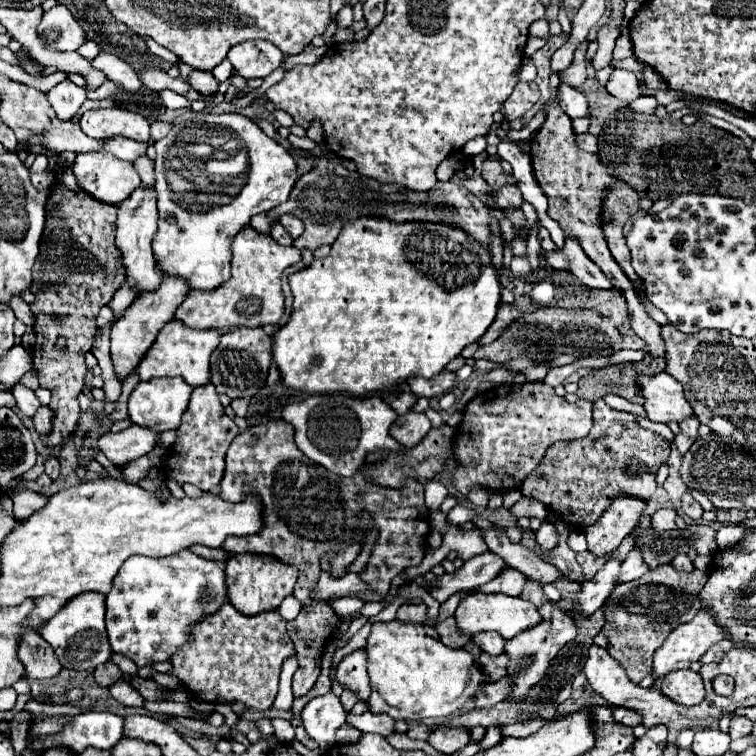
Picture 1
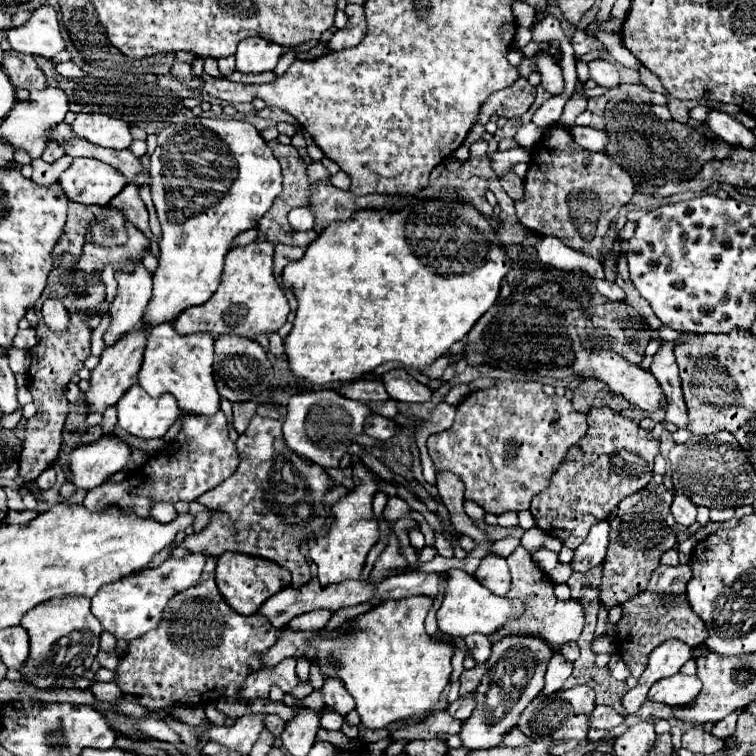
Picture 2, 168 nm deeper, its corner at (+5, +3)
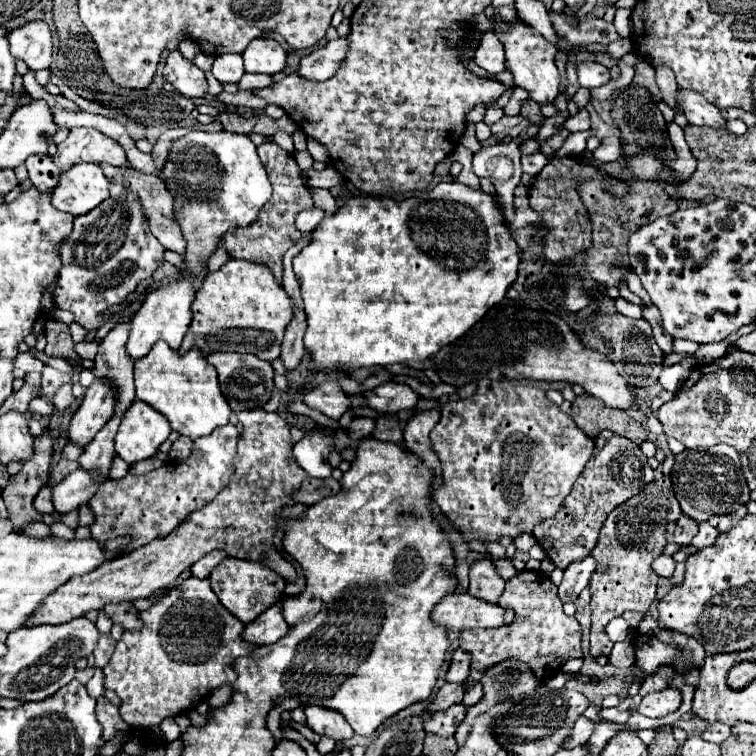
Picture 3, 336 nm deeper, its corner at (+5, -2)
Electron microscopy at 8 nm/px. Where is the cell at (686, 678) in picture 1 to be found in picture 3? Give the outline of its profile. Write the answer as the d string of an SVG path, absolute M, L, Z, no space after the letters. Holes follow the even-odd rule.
M666 688L642 698L638 712L648 718L662 718L670 712L676 712L682 704L682 692L678 688Z

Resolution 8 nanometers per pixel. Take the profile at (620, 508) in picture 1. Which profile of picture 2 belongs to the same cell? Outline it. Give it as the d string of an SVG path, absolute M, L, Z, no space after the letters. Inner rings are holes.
M608 521L596 523L596 527L592 527L592 531L584 539L584 543L578 549L574 549L574 559L570 563L572 569L586 573L592 567L600 565L604 561L604 555L608 549L608 535L610 535Z

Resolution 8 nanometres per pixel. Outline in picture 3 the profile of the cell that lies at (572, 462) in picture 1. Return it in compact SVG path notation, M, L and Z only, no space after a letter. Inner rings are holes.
M604 430L600 436L596 436L592 460L588 460L584 472L578 476L570 496L560 506L560 512L548 520L542 520L542 524L536 524L532 534L538 538L538 544L544 548L548 558L556 566L566 568L568 564L590 554L608 512L612 512L624 500L636 496L636 492L640 492L640 488L652 480L654 470L648 466L640 446L632 440L626 440L624 436Z

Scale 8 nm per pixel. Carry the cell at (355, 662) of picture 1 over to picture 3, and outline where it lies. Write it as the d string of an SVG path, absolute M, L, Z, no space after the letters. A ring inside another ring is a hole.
M308 706L304 708L308 726L316 734L326 734L334 740L350 740L354 736L348 722L338 712L332 712L332 708L320 708L320 706Z

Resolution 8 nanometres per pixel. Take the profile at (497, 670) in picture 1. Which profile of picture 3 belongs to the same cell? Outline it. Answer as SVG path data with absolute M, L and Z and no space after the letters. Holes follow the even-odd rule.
M446 682L436 698L434 698L434 704L430 710L448 710L450 706L454 704L462 704L462 696L464 696L464 684L452 684L452 682Z

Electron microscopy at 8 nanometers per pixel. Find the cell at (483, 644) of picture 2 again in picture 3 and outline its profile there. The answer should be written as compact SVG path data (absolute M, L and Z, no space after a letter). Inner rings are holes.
M460 648L454 650L454 654L452 654L452 666L450 666L448 674L446 674L446 680L448 682L460 682L462 684L468 678L470 664L472 664L472 660L470 660L468 652L464 652Z

